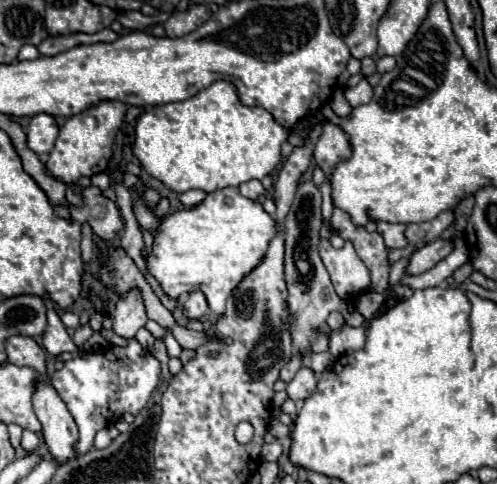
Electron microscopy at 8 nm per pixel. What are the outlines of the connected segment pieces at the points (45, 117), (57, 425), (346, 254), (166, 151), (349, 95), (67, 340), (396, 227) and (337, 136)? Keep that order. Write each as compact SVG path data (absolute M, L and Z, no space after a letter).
M36 114L32 116L26 128L26 142L32 152L48 154L58 138L58 124L50 114Z
M38 384L34 392L34 412L42 422L42 434L48 444L48 450L56 462L66 462L76 458L76 422L62 398L50 384Z
M320 240L320 256L340 298L354 302L354 294L370 288L368 266L364 266L362 258L356 254L352 242L346 240L344 246L336 250L328 240Z
M220 80L212 82L208 88L204 88L188 100L154 106L142 112L142 116L136 122L134 155L148 174L156 176L160 182L164 182L178 194L188 190L212 192L228 186L240 186L254 178L262 180L280 164L280 146L284 140L286 130L272 118L268 110L242 106L234 84Z
M362 80L358 86L344 86L344 98L350 102L352 108L366 104L372 98L372 86Z
M44 296L42 300L48 308L48 326L46 326L46 332L42 334L42 346L46 348L46 352L52 354L52 356L58 356L62 352L78 352L78 356L82 356L84 352L80 352L78 346L74 346L64 324L60 322L60 318L54 310L54 302L48 296Z
M376 222L378 234L384 238L384 244L388 248L406 248L408 240L404 238L404 224L390 224L390 222Z
M326 122L322 128L322 134L314 146L314 160L324 170L326 178L330 178L330 172L334 166L346 158L352 156L350 144L346 134L332 122Z

